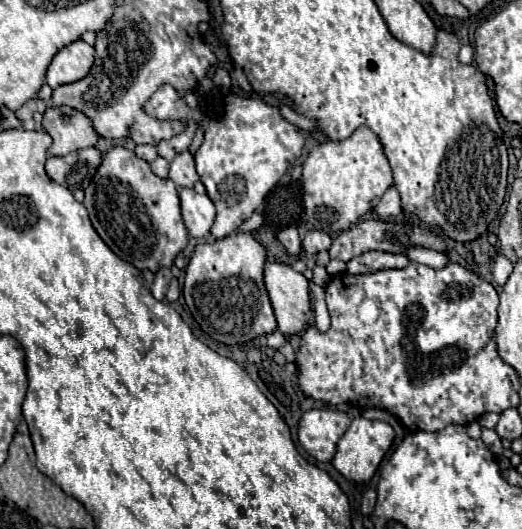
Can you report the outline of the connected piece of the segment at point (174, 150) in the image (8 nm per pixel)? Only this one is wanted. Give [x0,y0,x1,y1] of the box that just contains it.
[158,122,196,162]

